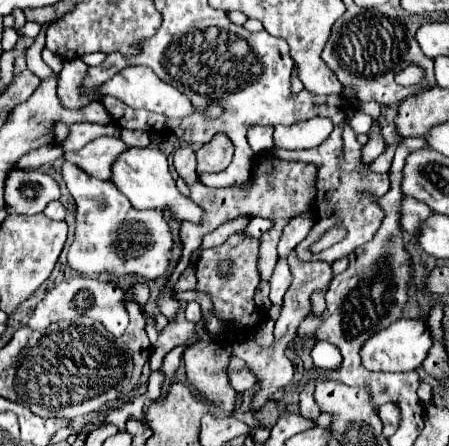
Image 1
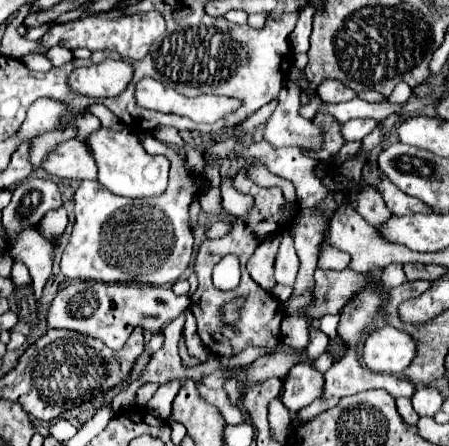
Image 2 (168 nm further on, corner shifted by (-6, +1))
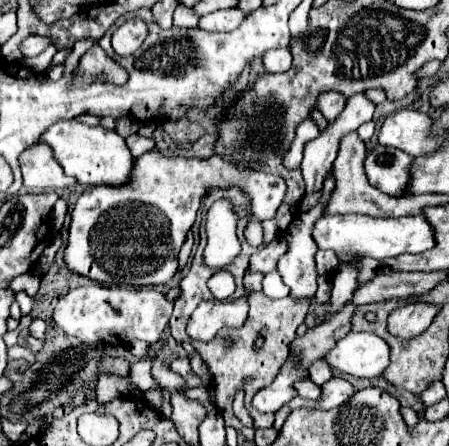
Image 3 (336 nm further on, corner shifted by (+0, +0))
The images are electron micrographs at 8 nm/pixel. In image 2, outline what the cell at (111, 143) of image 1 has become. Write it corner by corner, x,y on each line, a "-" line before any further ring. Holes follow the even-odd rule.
78,139
56,145
40,167
48,175
56,175
60,179
96,179
96,163
88,151
88,145

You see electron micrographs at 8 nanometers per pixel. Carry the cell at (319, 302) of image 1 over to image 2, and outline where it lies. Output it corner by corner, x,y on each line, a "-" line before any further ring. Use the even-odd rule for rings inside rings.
286,315
282,321
282,339
286,345
292,347
306,347
308,345
308,329
306,329
306,321
304,318

